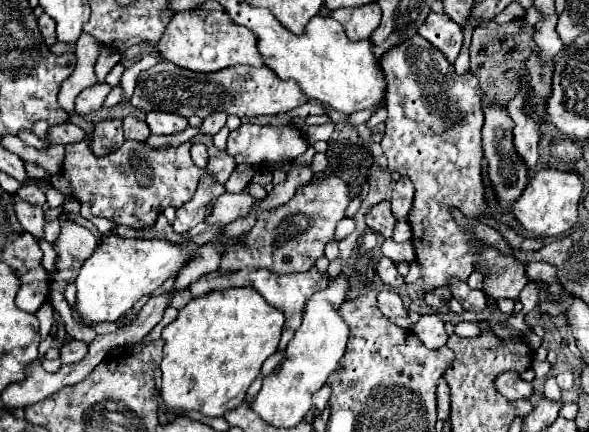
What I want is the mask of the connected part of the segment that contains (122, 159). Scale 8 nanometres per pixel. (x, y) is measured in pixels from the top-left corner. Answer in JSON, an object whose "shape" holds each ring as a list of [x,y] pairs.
{"shape":[[[200,135],[200,143],[208,147],[208,155],[210,155],[208,165],[204,169],[196,167],[190,157],[190,147],[194,143],[196,139],[186,141],[178,147],[152,149],[140,141],[124,141],[124,145],[114,153],[96,157],[90,149],[90,143],[80,141],[66,147],[60,175],[70,183],[76,201],[92,205],[90,207],[92,215],[110,219],[116,225],[146,229],[158,219],[158,215],[168,205],[180,207],[188,199],[192,199],[198,179],[204,173],[210,173],[216,179],[216,183],[226,183],[228,177],[232,175],[236,163],[232,161],[232,157],[228,157],[226,151],[218,151],[212,145],[212,137],[208,135]]]}

